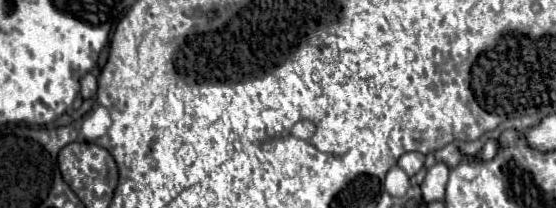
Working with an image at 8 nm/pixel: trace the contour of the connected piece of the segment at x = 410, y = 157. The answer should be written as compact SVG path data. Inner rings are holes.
M420 152L402 154L400 160L398 160L398 166L400 166L408 176L414 176L414 174L424 166L424 156L422 156Z

